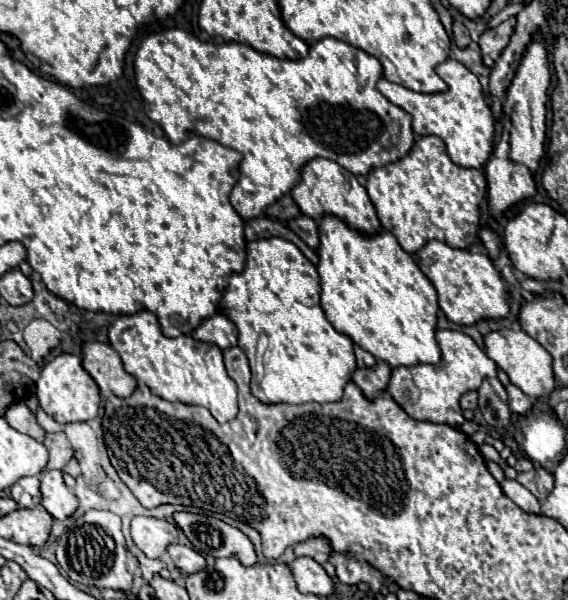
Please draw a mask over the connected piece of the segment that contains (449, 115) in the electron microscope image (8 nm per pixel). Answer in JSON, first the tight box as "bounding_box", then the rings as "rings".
{"bounding_box":[377,59,495,169],"rings":[[[447,59],[435,67],[437,75],[449,85],[443,93],[415,93],[387,79],[377,81],[377,89],[385,95],[393,105],[401,107],[405,113],[413,117],[413,131],[417,135],[437,135],[443,139],[447,153],[455,165],[481,169],[491,155],[491,141],[495,135],[495,121],[491,109],[483,97],[479,79],[459,61]]]}

